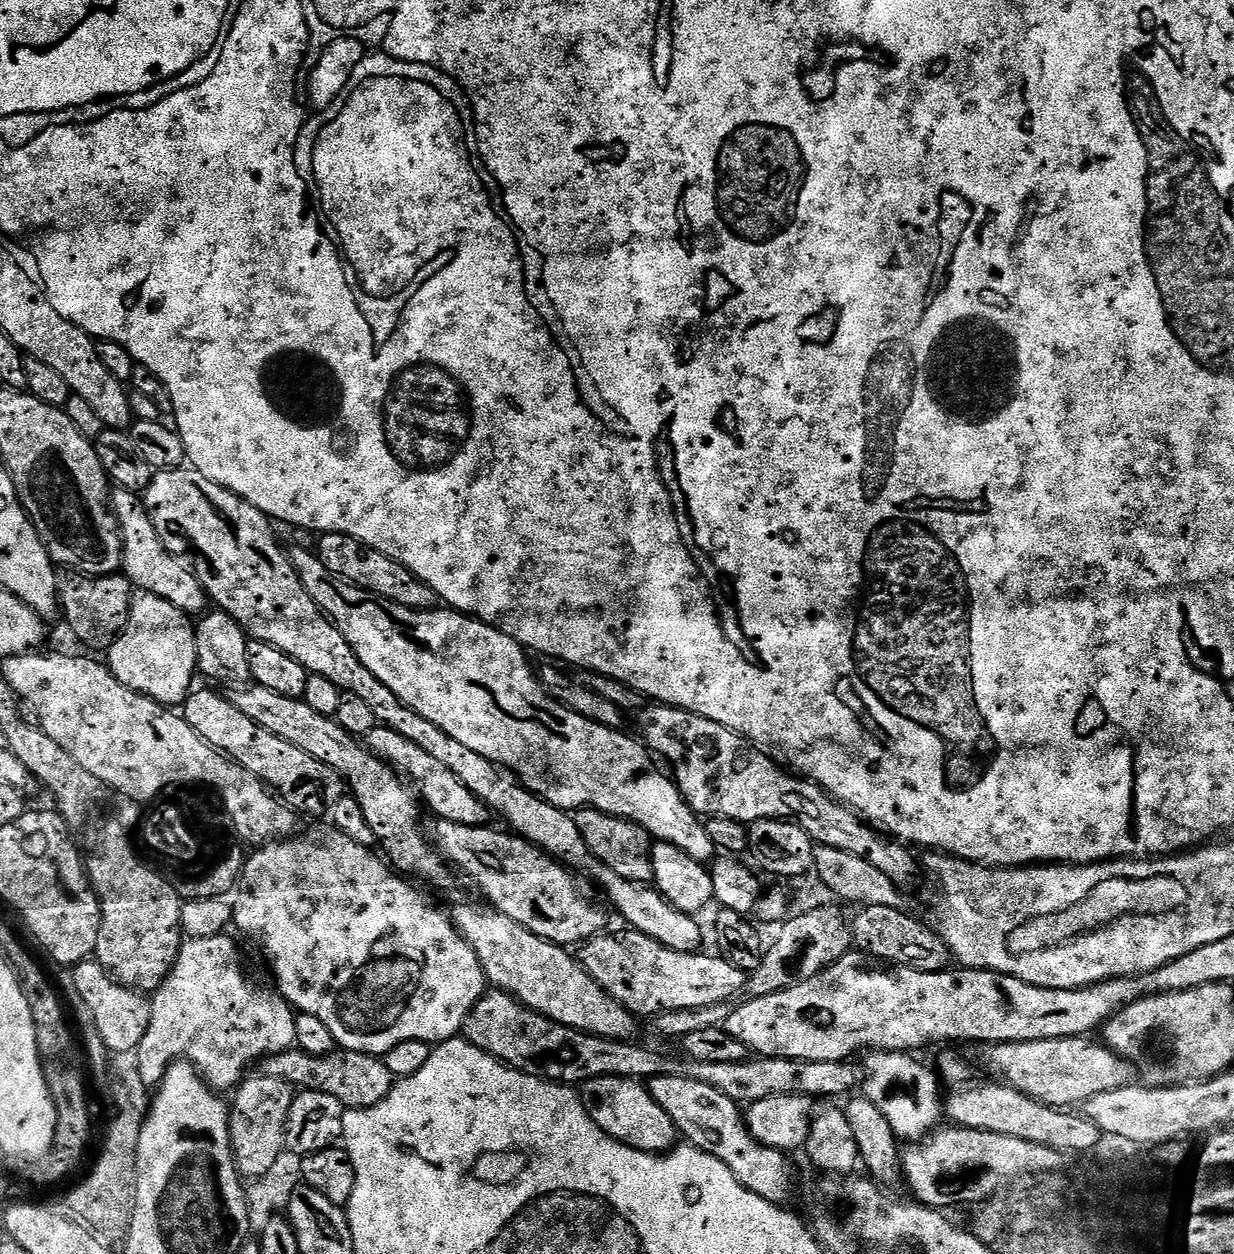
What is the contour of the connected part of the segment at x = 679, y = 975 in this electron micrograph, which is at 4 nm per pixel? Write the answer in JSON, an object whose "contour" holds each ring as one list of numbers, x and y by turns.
{"contour":[[631,930,623,931,616,932,613,936,601,934,584,941,578,948,578,963,607,996,617,1000,622,1007,627,1008,637,1017,651,1018,659,1011,694,1010,715,1004,728,1004,737,999,735,996,739,992,745,991,746,974,738,970,738,966,726,962,720,956,715,954,700,956,701,954,696,952,675,952,646,934]]}

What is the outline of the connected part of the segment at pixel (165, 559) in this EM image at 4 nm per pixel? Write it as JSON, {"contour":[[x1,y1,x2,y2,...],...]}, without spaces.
{"contour":[[113,487,110,492,110,507,120,527,124,547,122,572,132,583,133,589,158,594,158,598,166,598,170,606,178,606,178,610,182,610,188,617,199,617,209,607,208,593,189,565,181,557,166,550,154,530,154,522,150,522,143,499,130,490]]}

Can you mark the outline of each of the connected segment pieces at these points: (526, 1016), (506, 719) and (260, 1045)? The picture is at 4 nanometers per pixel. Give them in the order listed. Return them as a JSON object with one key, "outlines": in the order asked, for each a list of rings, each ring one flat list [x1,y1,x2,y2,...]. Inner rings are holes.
{"outlines":[[[499,990,485,991,480,997,464,1020,462,1036,478,1046,478,1050,501,1060,509,1068,517,1068,527,1076,550,1080,554,1084,580,1086,584,1081,599,1076,617,1076,623,1080,641,1082,647,1082,653,1076,685,1076,714,1086,740,1106,753,1104,762,1098,774,1098,778,1094,809,1098,847,1097,853,1091,851,1088,855,1084,857,1087,862,1080,861,1069,857,1065,855,1068,848,1060,810,1062,773,1056,749,1058,742,1062,698,1062,687,1058,675,1060,664,1052,643,1048,632,1040,608,1040,605,1036,592,1036,589,1032,562,1026,530,1010,525,1004,519,1004,513,996],[551,1064,561,1064,564,1068,548,1068]],[[304,548,291,549,290,559,294,571,300,576,300,581,306,590,306,594,310,594,310,598,314,598,314,602,320,607,320,611,335,624,338,631,346,638,346,642,354,650,354,654,360,659,362,666,366,666,366,670,370,670,370,674,374,674,374,678,378,678,378,682,382,682,388,687,407,708,414,710,418,714,422,714,422,718,426,718,426,722,434,722,434,726,438,726,438,730,446,730,446,734,450,734,450,738,462,742,462,746,470,746,470,750,475,750,477,754,490,758,494,763,515,776,524,787,530,789,531,792,535,792,541,800,553,804,555,808,565,810,597,808,599,812,605,812,611,816,617,816,623,820,639,824,653,841,669,844,670,846,678,846,678,850,690,854,690,858,701,862,708,862,713,859,714,849,712,847,712,840,708,836,707,827,702,823,701,817,697,816,692,811,692,807,685,802,684,795,676,788,676,782,672,779,671,775,664,773,663,776,656,769,657,761,654,759,653,753,639,739,636,739,637,741,631,740,626,734,627,731,607,728,598,722,582,718,582,714,574,714,574,710,566,710,566,706,554,702,554,698,550,698,546,694,544,687,540,684,534,668,528,665,529,653,514,638,502,634,496,628,490,627,489,624,483,624,482,621,477,620,474,616,465,616,463,612,455,611,447,606,437,606,421,610,418,608,407,608,389,600,381,600,373,592,368,592,356,584,350,584,347,580,342,580,339,576,335,576,330,570,326,570,326,566,322,566,322,562,315,551,308,549,307,552]],[[225,934,214,938,185,939,168,976,151,993,150,1024,146,1026,142,1042,134,1053,135,1075,146,1086,159,1085,170,1065,184,1061,195,1066,209,1088,232,1090,245,1079,244,1067,247,1064,252,1064,255,1060,256,1063,263,1061,265,1056,285,1052,295,1045,297,1013,283,996,271,996,248,981,244,964,240,961,240,952,230,937,231,935]]]}

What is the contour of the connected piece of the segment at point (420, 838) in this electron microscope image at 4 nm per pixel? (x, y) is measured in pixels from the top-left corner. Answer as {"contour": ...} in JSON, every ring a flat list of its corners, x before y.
{"contour":[[255,682,233,687,230,699,238,710,242,710,242,714,246,714,246,718,250,718,250,722,258,722,262,730,270,730,270,734,290,742,290,746,306,750,310,758,318,758,318,762,328,764,340,775,347,791,361,808,365,824,370,826,379,851,397,873,417,876,436,888,451,886,453,869,433,847,429,837,420,833,421,805,413,789,401,779,391,764,378,759,359,739,339,728,335,719,318,714,318,710,310,710,303,699,274,694,274,690,266,690,266,686]]}

